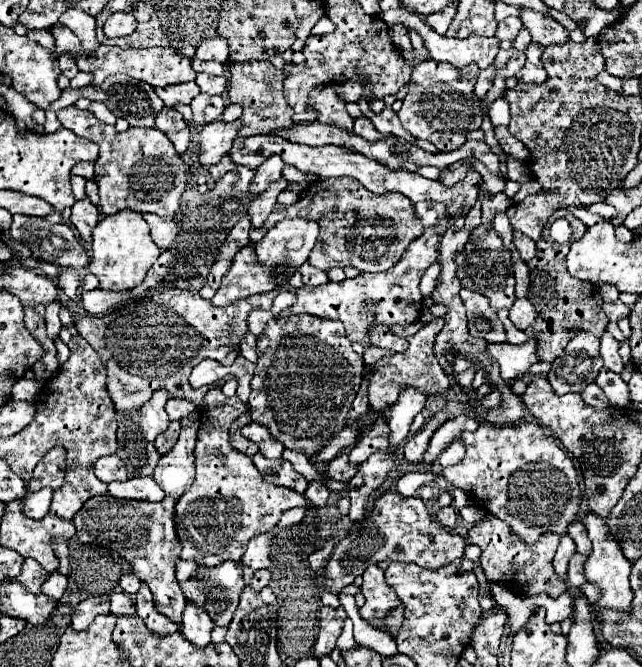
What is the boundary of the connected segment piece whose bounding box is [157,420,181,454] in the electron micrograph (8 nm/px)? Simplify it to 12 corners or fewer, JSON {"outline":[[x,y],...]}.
{"outline":[[171,421],[169,432],[157,438],[159,454],[173,448],[180,432],[180,421]]}

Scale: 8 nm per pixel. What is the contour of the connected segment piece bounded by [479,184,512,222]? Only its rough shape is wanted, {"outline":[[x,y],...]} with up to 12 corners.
{"outline":[[483,184],[479,200],[483,204],[483,222],[493,222],[505,212],[512,200],[503,192],[485,192]]}

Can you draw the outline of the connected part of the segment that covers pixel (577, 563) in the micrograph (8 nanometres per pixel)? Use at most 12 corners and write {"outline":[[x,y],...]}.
{"outline":[[575,554],[569,562],[567,582],[581,588],[587,580],[583,574],[587,558]]}

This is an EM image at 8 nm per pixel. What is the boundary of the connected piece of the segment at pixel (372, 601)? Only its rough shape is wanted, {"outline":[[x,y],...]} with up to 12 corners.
{"outline":[[379,566],[363,574],[361,616],[379,628],[381,616],[401,600]]}

